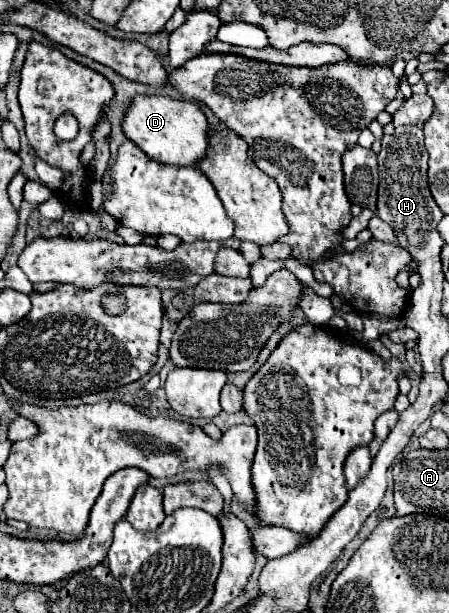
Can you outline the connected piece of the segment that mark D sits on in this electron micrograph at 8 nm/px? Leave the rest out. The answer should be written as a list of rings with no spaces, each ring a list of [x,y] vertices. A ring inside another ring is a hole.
[[[138,95],[122,121],[122,129],[126,137],[132,139],[148,157],[166,165],[196,165],[196,161],[204,157],[204,149],[208,149],[208,119],[190,101],[176,101],[158,95]]]

